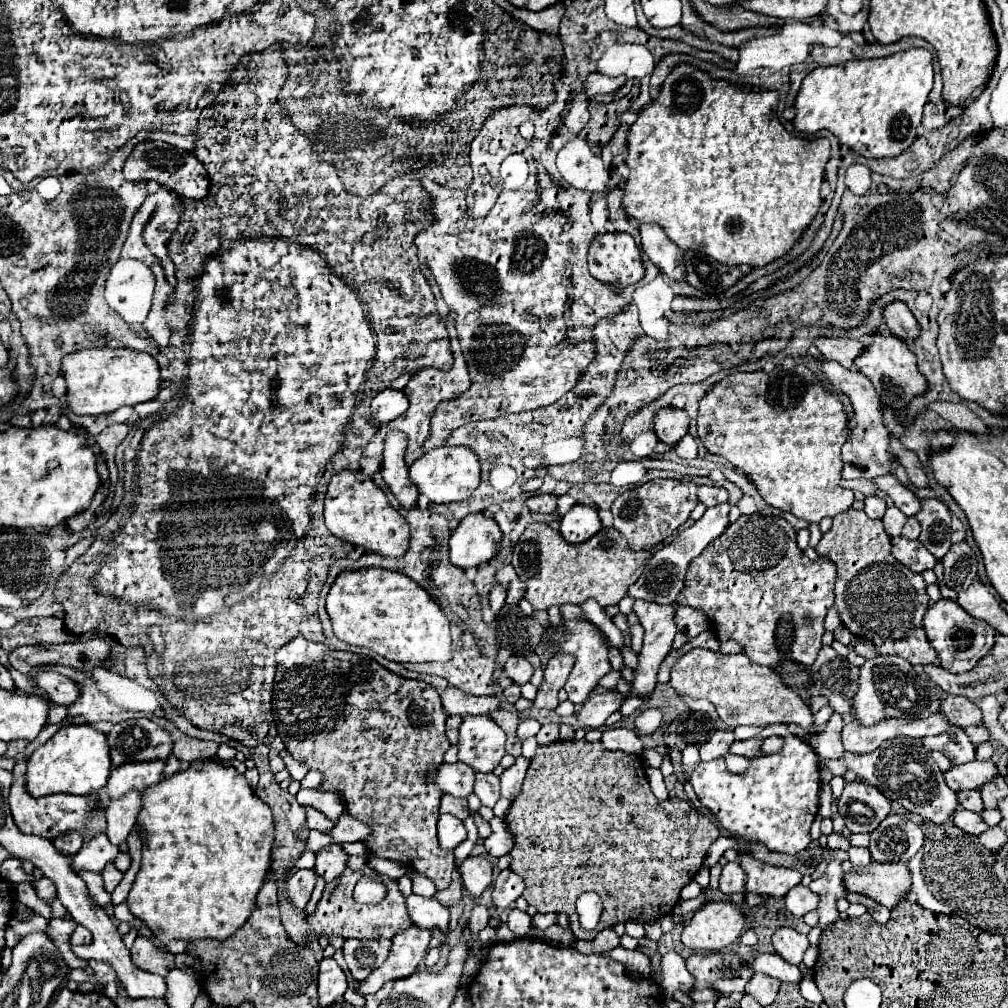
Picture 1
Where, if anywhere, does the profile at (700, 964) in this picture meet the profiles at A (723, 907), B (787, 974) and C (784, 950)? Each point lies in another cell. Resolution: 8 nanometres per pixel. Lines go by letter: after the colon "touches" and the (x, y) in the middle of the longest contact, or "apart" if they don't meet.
A: touches (714, 951)
B: touches (751, 967)
C: apart

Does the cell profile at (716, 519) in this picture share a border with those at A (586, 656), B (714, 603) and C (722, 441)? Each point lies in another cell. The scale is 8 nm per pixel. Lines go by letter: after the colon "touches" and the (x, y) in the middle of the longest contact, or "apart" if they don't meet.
A: apart
B: touches (693, 559)
C: apart

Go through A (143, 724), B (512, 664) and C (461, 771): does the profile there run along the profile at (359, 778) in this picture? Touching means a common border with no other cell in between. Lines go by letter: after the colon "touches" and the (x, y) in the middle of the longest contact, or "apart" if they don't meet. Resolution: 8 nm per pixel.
A: apart
B: apart
C: touches (434, 783)

